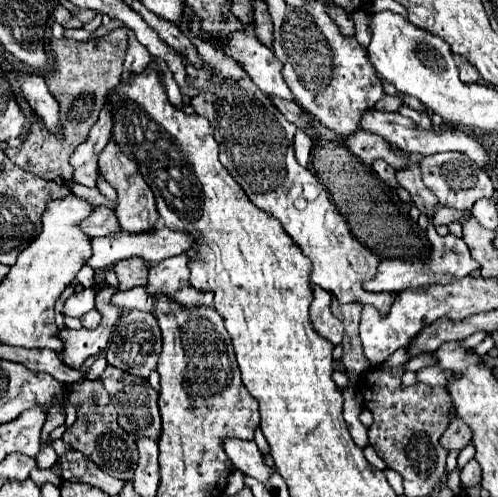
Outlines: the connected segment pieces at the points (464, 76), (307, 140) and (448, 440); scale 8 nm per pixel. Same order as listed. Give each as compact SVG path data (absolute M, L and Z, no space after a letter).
M455 55L455 63L457 63L457 69L459 69L461 81L467 81L467 83L477 83L479 81L477 69L473 65L469 65L467 59L463 59L461 55Z
M297 129L297 133L295 133L295 141L293 141L293 149L295 149L295 157L297 157L297 161L299 161L303 167L309 165L311 147L313 147L311 137L309 137L305 131Z
M457 417L447 427L447 433L443 433L443 441L441 443L445 445L445 449L453 451L453 449L463 449L471 441L471 437L473 437L471 427L463 419Z

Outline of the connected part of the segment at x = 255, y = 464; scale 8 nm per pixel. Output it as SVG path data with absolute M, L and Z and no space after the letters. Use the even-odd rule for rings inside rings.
M225 439L225 453L227 457L233 461L235 469L243 471L245 475L255 477L257 481L267 481L271 477L271 473L275 473L275 469L267 467L263 463L263 455L257 449L255 441L241 441L241 439Z

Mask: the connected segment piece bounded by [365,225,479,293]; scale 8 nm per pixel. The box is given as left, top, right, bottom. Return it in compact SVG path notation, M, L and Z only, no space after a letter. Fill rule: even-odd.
M433 225L427 229L427 241L429 241L429 259L425 263L421 261L399 261L399 259L383 259L379 265L379 273L373 281L365 283L365 289L369 291L405 291L405 289L415 289L415 287L423 287L429 285L433 281L441 281L441 283L449 283L453 279L461 279L467 277L471 271L479 269L477 261L471 257L469 247L465 245L465 241L461 237L453 237L451 233L447 237L437 235L437 231L433 229Z

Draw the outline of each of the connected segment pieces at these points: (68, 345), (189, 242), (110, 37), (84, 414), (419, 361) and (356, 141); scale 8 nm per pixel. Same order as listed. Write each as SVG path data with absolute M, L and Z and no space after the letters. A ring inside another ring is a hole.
M101 283L97 289L95 308L103 317L97 329L91 329L91 331L89 329L79 329L79 331L61 329L63 361L69 367L79 369L87 357L91 355L97 357L105 351L113 332L113 325L123 313L123 309L117 309L117 305L109 305L113 293L117 293L117 289L107 283Z
M157 227L155 231L151 233L141 233L141 235L131 235L131 233L115 233L115 235L109 235L109 237L95 237L91 239L93 243L93 255L89 259L89 265L93 269L105 269L105 267L111 267L113 263L125 259L125 257L143 257L145 261L149 263L159 263L163 259L169 259L169 257L175 257L175 255L183 255L185 251L189 251L189 247L193 247L193 237L189 237L187 233L181 233L181 231L171 231L167 227Z
M117 27L111 33L95 39L95 41L75 41L75 39L49 39L49 51L53 57L53 65L47 69L51 77L45 77L49 85L49 93L57 97L61 105L61 133L49 133L41 117L33 117L33 123L23 139L23 145L5 149L5 155L21 169L47 179L69 179L73 175L73 167L69 165L71 151L87 141L91 127L95 125L99 111L107 101L107 93L119 83L121 67L127 49L127 29Z
M83 381L83 383L75 383L73 385L73 393L69 395L69 403L75 405L77 409L77 421L65 431L63 441L69 443L73 449L85 453L89 459L93 459L97 465L101 465L101 469L105 469L105 473L123 479L123 481L131 481L133 479L133 471L137 467L137 445L135 439L119 427L117 423L117 411L109 401L109 393L103 389L103 385L99 381Z
M419 353L415 359L405 363L405 367L411 369L411 371L417 371L417 369L423 369L423 367L429 367L429 365L435 365L433 353Z
M359 131L359 135L353 135L351 139L347 139L347 145L353 151L353 155L359 157L365 165L373 165L375 159L385 159L395 169L409 167L407 155L399 155L383 137L379 137L375 133Z

